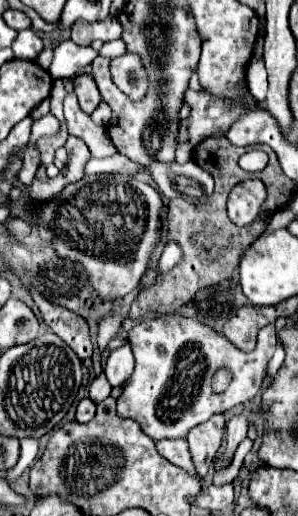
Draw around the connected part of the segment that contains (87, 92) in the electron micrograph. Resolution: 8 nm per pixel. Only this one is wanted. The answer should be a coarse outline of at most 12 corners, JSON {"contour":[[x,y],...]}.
{"contour":[[91,74],[73,80],[81,110],[91,114],[101,94]]}

